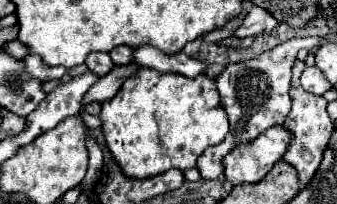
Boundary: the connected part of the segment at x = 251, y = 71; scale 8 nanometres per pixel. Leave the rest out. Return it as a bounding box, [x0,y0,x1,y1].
[197,37,321,179]

